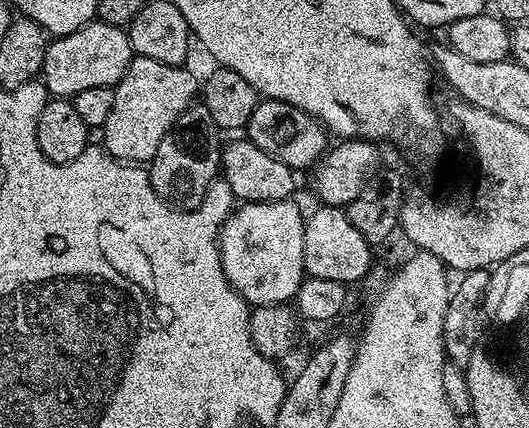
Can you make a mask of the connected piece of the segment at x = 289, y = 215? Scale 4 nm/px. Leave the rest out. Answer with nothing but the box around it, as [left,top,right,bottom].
[218,198,306,307]

